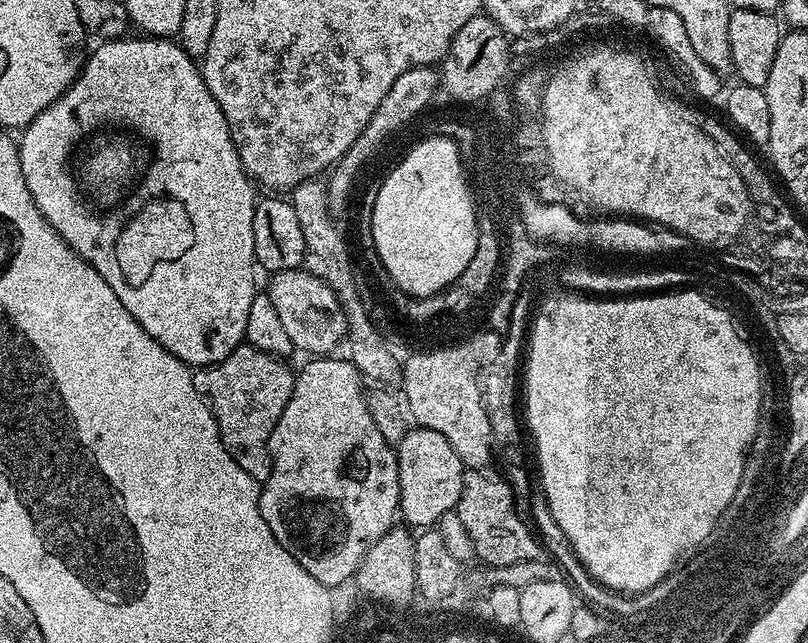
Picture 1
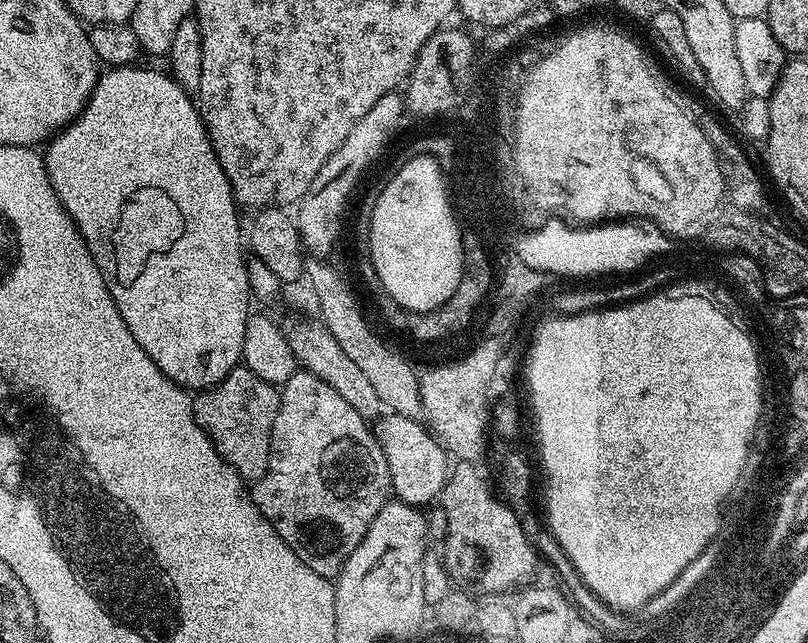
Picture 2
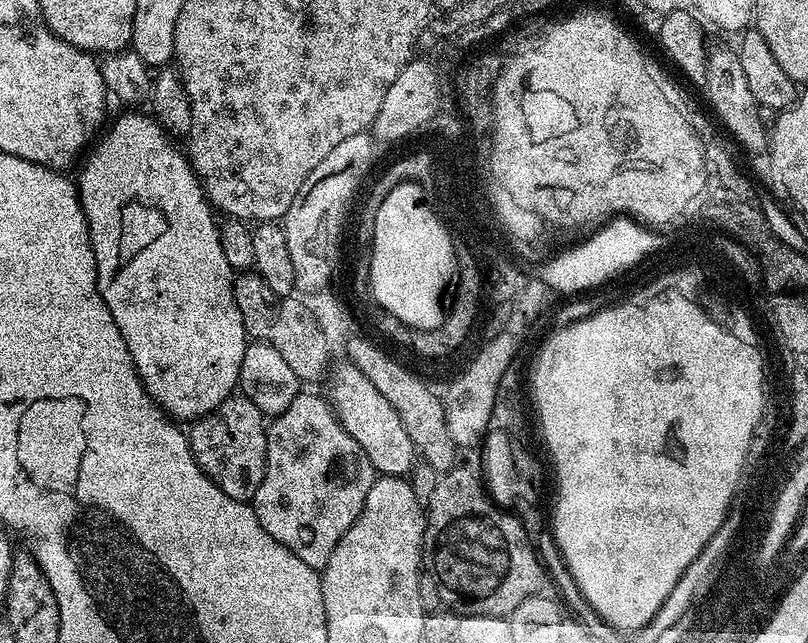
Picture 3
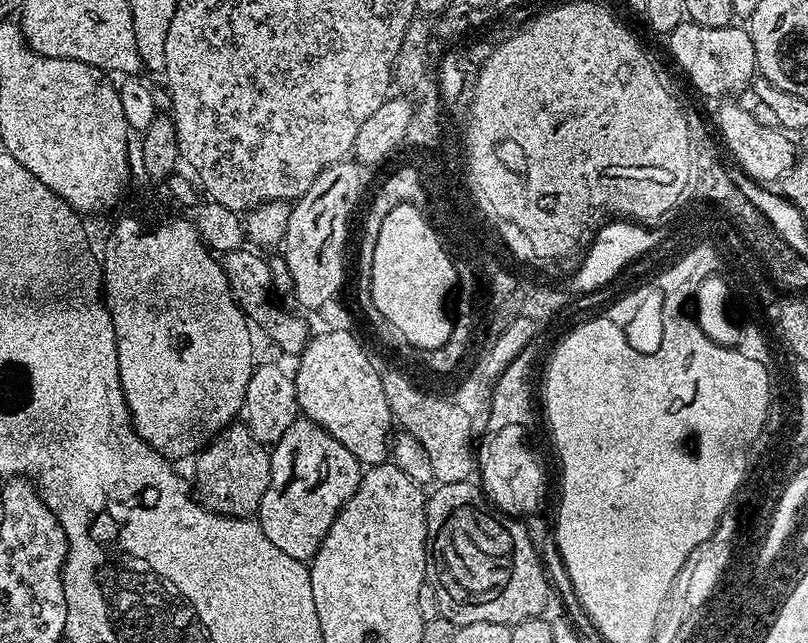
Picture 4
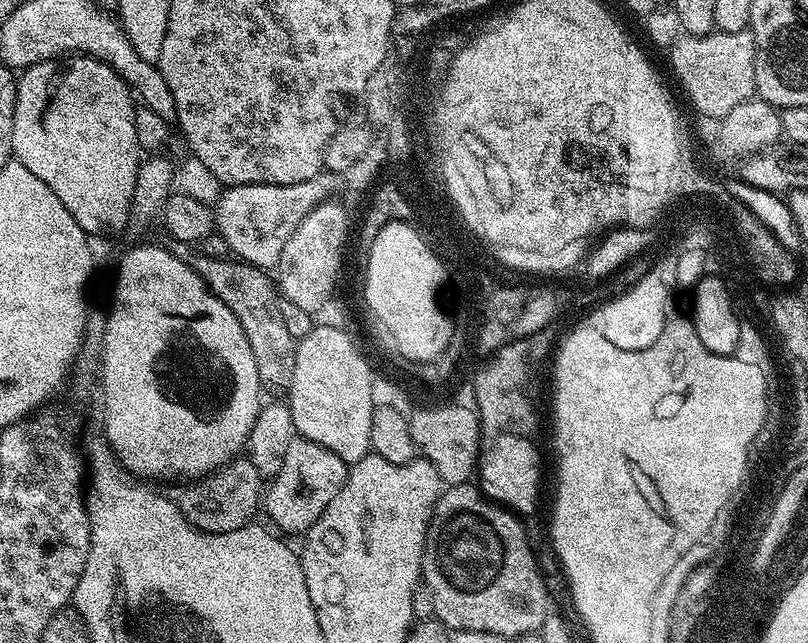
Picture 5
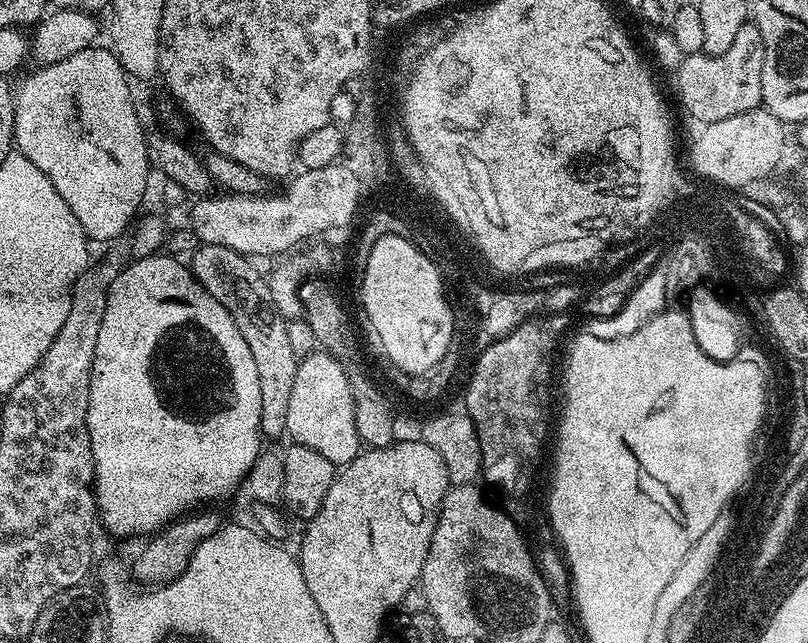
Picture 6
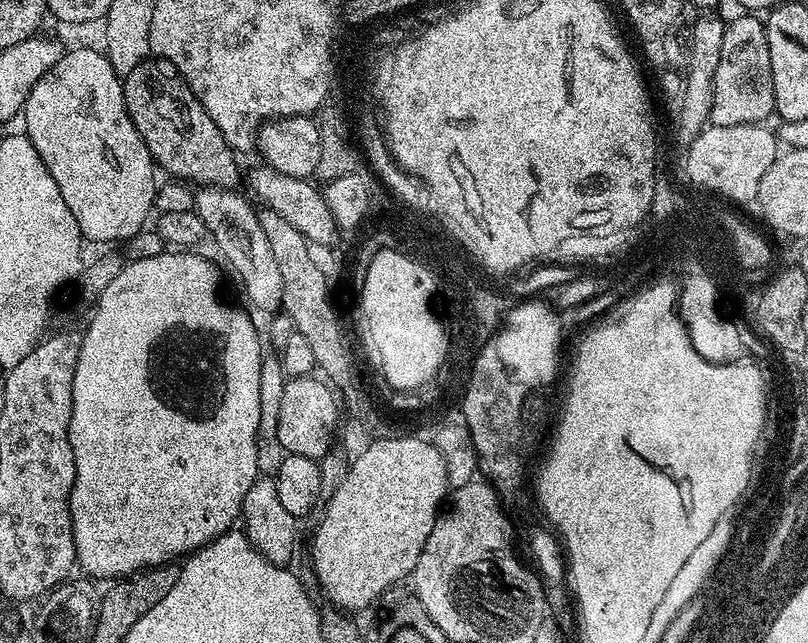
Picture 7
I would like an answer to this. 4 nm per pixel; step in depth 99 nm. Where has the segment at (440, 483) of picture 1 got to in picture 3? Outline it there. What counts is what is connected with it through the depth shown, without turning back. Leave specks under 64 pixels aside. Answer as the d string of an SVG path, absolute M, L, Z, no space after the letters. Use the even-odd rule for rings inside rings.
M350 362L343 363L336 369L333 367L330 372L332 381L328 384L326 399L332 406L332 413L338 418L338 422L344 427L346 434L350 434L350 438L354 438L358 442L358 446L362 446L362 450L366 450L366 458L370 458L370 462L376 467L379 475L407 477L417 463L418 453L414 442L410 442L410 434L406 434L406 426L402 426L402 418L398 418L398 414L394 414L394 406L390 406L390 402L386 402L386 398L382 398L382 394L378 394L374 382L370 382L370 378L366 378L366 374L362 374L362 370L358 370Z

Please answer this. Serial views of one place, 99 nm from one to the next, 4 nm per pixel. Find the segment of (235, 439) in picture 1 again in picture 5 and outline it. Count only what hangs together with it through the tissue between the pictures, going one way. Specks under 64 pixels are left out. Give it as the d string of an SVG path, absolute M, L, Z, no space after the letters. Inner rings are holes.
M237 458L201 476L178 496L180 510L188 523L200 532L233 532L245 528L257 519L256 511L262 508L262 477L260 472L246 458Z

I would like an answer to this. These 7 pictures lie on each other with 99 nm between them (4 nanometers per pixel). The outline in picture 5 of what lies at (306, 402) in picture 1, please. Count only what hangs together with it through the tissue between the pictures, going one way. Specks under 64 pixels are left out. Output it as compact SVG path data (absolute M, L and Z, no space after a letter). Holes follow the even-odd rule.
M297 438L290 442L286 450L286 458L282 462L282 470L271 477L266 488L266 512L277 524L275 527L281 533L289 532L290 535L299 537L308 532L314 522L334 502L334 494L342 490L342 486L348 477L349 465L344 463L338 454L326 450L326 446L318 446L318 442L310 442L303 438ZM280 528L281 529L280 529ZM284 531L284 532L283 532Z

